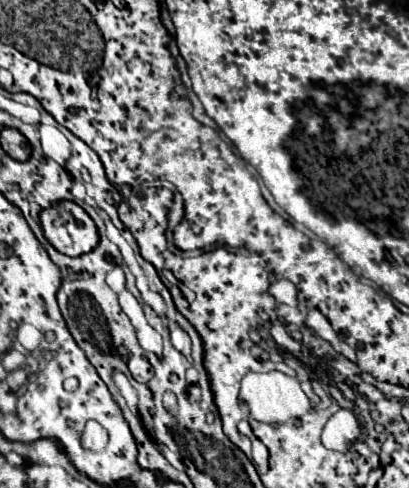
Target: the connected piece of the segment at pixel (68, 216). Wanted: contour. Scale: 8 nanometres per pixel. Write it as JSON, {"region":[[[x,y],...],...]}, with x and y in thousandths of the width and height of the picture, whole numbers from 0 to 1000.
{"region":[[[149,410],[95,439],[110,488],[134,512],[164,525],[198,525],[227,512],[242,480],[222,443],[183,414]]]}

